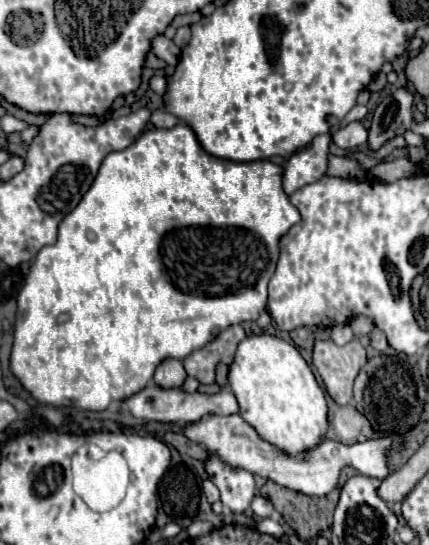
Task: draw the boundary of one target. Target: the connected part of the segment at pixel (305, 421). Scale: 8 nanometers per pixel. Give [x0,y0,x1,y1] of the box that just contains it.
[228,333,328,451]

